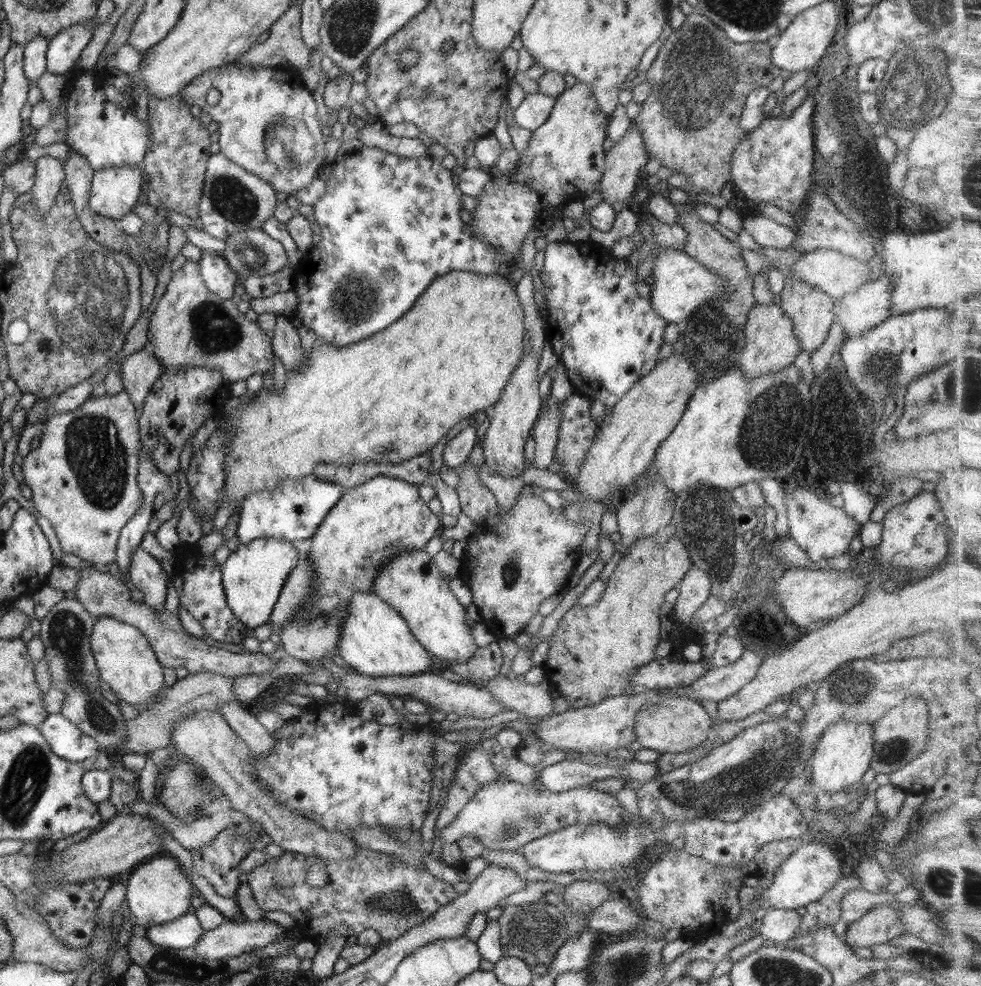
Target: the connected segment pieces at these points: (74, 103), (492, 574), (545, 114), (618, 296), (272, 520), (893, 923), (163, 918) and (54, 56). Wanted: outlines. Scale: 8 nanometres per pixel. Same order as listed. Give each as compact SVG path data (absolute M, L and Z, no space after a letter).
M96 86L90 94L68 92L65 117L67 131L64 142L86 158L94 171L116 166L143 168L149 128L136 117L133 110L127 111L106 101L102 86Z
M469 462L458 469L460 481L455 489L461 503L461 512L472 519L476 527L466 539L468 552L462 559L460 578L465 580L472 592L472 602L479 610L480 622L497 638L514 637L523 632L524 626L538 613L538 607L546 598L568 589L570 576L582 557L580 545L588 533L589 523L576 526L570 520L564 520L562 508L548 506L547 501L542 500L543 488L535 484L524 485L516 497L514 508L499 513L494 494L479 481L478 473L482 469L482 466L473 466Z
M526 94L526 98L517 110L514 110L514 122L522 128L534 131L544 124L554 109L555 100L546 94Z
M555 241L547 242L544 258L544 266L542 271L539 272L540 278L544 284L544 294L546 294L546 308L548 308L548 315L546 315L545 322L547 324L547 338L551 347L554 349L555 354L559 361L565 366L566 374L571 382L573 390L578 394L583 394L590 400L602 400L606 409L606 416L604 416L604 422L608 415L613 410L614 405L632 388L632 385L638 382L641 377L646 376L655 366L658 361L659 352L662 345L665 343L665 328L667 322L660 319L660 316L656 316L656 312L652 310L650 302L650 291L652 288L653 278L646 277L645 279L638 279L636 277L636 268L638 268L639 262L632 257L626 257L623 259L616 258L609 253L609 250L605 246L598 243L588 241L577 241L572 243L568 241Z
M314 474L300 481L282 481L280 488L262 491L264 496L252 496L238 507L240 514L236 536L240 544L248 544L260 538L280 538L286 542L310 539L320 528L324 518L338 503L343 488L335 482L320 480Z
M877 905L848 924L845 943L849 947L871 947L904 933L905 926L900 920L899 909Z
M173 857L155 858L143 865L139 864L128 878L125 899L128 900L134 924L148 928L151 924L170 922L188 913L194 886L187 879L184 870Z
M89 18L84 23L64 29L50 39L46 54L47 71L54 75L66 76L76 67L82 51L98 28L92 20L93 18Z

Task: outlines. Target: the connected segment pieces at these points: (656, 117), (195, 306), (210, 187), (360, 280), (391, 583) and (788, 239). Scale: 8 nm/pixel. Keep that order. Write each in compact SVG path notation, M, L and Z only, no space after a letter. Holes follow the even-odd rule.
M698 12L686 15L684 24L663 42L656 60L647 71L646 81L652 85L652 93L641 104L642 111L632 124L642 133L649 158L658 158L662 167L674 169L676 174L688 178L685 191L710 192L717 196L722 186L732 180L732 153L749 132L739 125L746 98L750 92L768 87L782 72L771 62L771 48L769 42L734 43L724 30Z
M187 260L183 269L172 275L166 291L158 302L156 311L150 317L147 348L152 349L160 359L164 371L177 371L182 367L208 367L219 370L230 384L237 380L246 380L254 374L265 374L273 370L272 359L275 354L271 347L271 334L264 332L254 321L246 319L246 314L238 311L231 299L224 300L210 292L199 273L199 264Z
M216 153L208 160L198 222L210 236L226 240L235 232L261 229L265 220L274 217L277 202L276 189L268 182L234 164L222 153Z
M363 146L341 162L333 160L332 174L330 174L330 178L325 180L325 193L313 204L314 218L321 228L320 236L322 236L322 239L314 250L306 255L304 262L305 266L308 267L306 278L293 284L293 290L297 292L300 299L298 306L296 306L295 316L300 317L301 325L314 330L317 338L323 340L323 342L336 346L346 346L364 340L377 332L382 332L404 314L411 311L412 306L418 300L418 296L426 290L426 287L437 275L443 275L450 271L470 271L481 275L503 271L504 266L501 258L486 243L477 239L468 224L460 219L458 212L463 208L464 194L458 188L458 185L452 181L452 177L453 174L442 166L440 159L430 156L428 158L405 158L405 156L398 156L373 146ZM389 268L393 268L393 272L395 272L393 277L387 275Z
M425 550L404 551L404 553L394 555L387 564L382 564L376 581L372 583L372 590L384 602L399 612L399 615L409 626L410 632L430 655L448 663L462 664L470 660L470 657L476 653L477 645L472 637L471 628L464 619L466 611L449 588L448 578L444 577L444 574L436 567L436 563Z
M751 213L743 219L743 229L762 247L785 249L795 239L796 231L761 214Z

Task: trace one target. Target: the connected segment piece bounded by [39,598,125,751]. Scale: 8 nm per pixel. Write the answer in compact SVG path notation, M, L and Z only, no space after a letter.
M64 598L41 620L39 637L45 648L44 659L47 659L50 669L51 686L66 695L60 713L94 738L102 750L117 751L125 738L125 720L119 708L102 695L98 684L99 670L90 649L90 635L95 622L96 618L80 601Z

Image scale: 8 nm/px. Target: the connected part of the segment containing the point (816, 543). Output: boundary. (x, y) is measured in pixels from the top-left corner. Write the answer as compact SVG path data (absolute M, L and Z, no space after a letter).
M798 488L794 492L786 491L785 506L792 540L806 552L812 563L819 564L824 559L846 553L852 540L860 535L862 525L848 516L848 513L844 512L844 508L834 507L828 494L824 498L820 498L818 494L804 490L804 488Z

